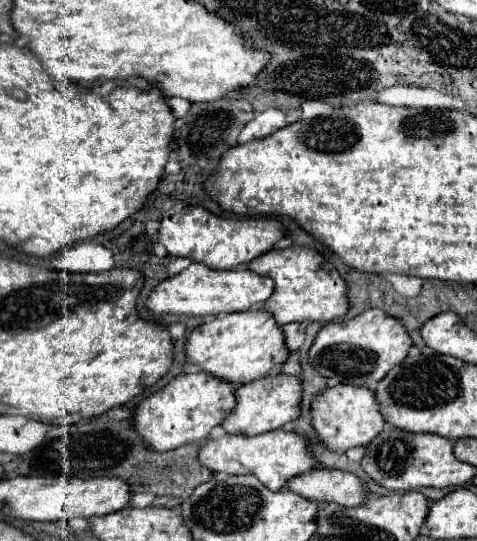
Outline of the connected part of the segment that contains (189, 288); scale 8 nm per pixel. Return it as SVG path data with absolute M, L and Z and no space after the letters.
M192 263L182 273L162 281L148 299L148 309L154 313L174 313L174 315L188 315L188 317L206 317L206 315L220 315L220 313L236 313L248 311L256 305L266 303L266 299L274 291L274 281L270 277L262 277L250 269L228 269L228 271L214 271L210 267L202 267L202 263Z

